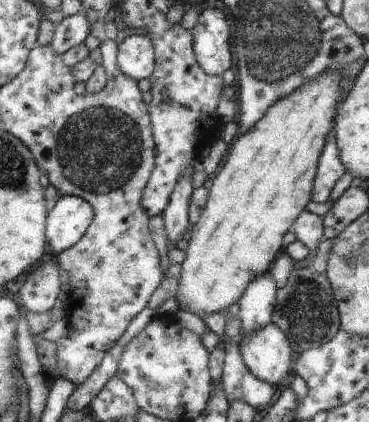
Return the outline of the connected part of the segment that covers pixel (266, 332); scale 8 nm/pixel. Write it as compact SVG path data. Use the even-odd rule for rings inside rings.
M275 323L239 339L245 365L259 379L281 385L293 371L293 347L288 335Z

